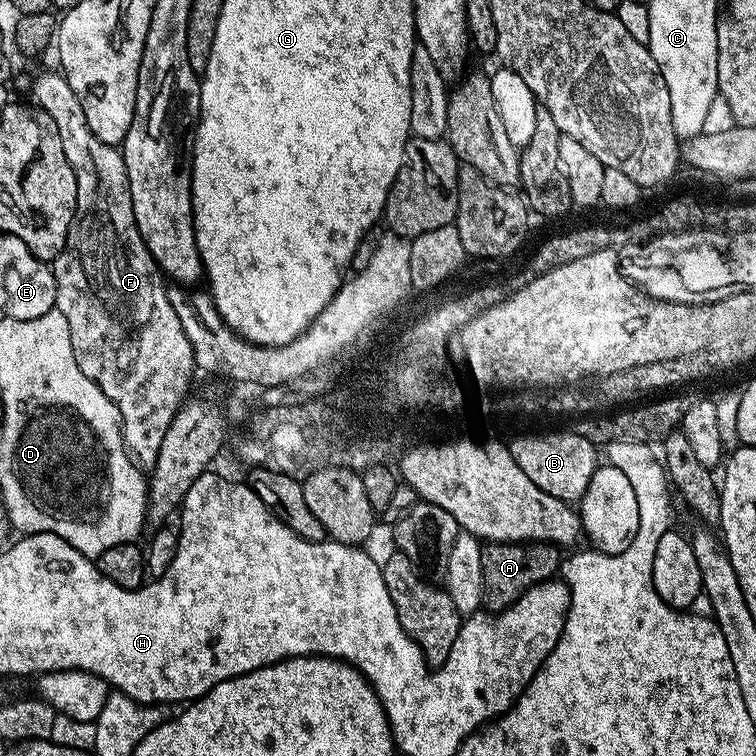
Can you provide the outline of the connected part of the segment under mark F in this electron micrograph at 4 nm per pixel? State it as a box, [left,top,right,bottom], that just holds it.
[31,70,194,470]

